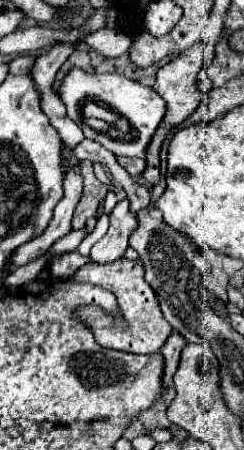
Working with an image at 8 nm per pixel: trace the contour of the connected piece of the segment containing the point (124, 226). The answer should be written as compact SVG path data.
M129 200L119 202L113 212L111 212L111 224L107 234L93 244L91 248L91 260L103 264L103 262L113 262L123 258L125 250L129 248L129 236L137 228L137 220L129 212Z

